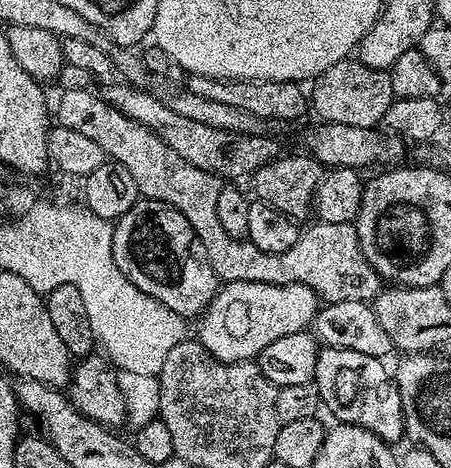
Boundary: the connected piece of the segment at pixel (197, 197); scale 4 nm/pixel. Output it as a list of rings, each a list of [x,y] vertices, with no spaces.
[[[91,89],[64,90],[61,93],[60,103],[57,106],[55,103],[54,106],[55,121],[66,128],[74,128],[74,132],[82,132],[82,136],[94,140],[94,144],[98,144],[98,148],[102,148],[111,161],[122,164],[122,168],[126,168],[126,172],[134,176],[134,184],[138,184],[140,198],[158,200],[178,208],[178,212],[182,212],[182,216],[190,220],[190,228],[194,228],[199,249],[204,249],[203,261],[215,272],[221,283],[302,284],[314,291],[325,303],[338,300],[358,300],[371,303],[372,299],[380,293],[382,280],[376,275],[374,268],[370,268],[366,256],[362,256],[362,248],[358,244],[358,236],[353,223],[330,224],[317,221],[316,226],[310,227],[309,230],[305,229],[301,233],[294,248],[286,248],[286,252],[281,254],[262,252],[262,248],[258,248],[252,242],[230,236],[222,229],[222,224],[218,220],[218,192],[222,185],[221,179],[214,174],[208,174],[202,168],[194,168],[194,164],[186,164],[186,160],[182,160],[182,156],[178,156],[174,148],[158,140],[154,132],[130,120],[130,116],[122,116],[122,112],[108,105],[99,93],[92,93]]]

